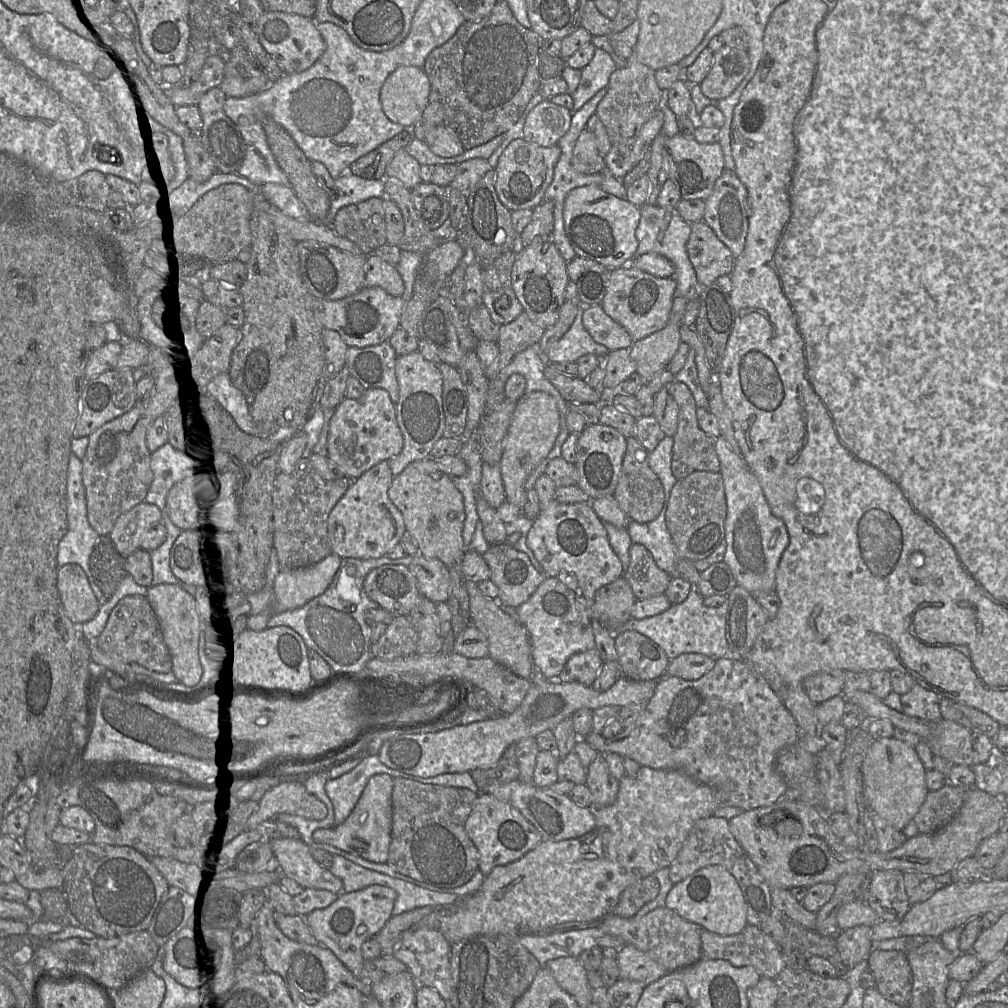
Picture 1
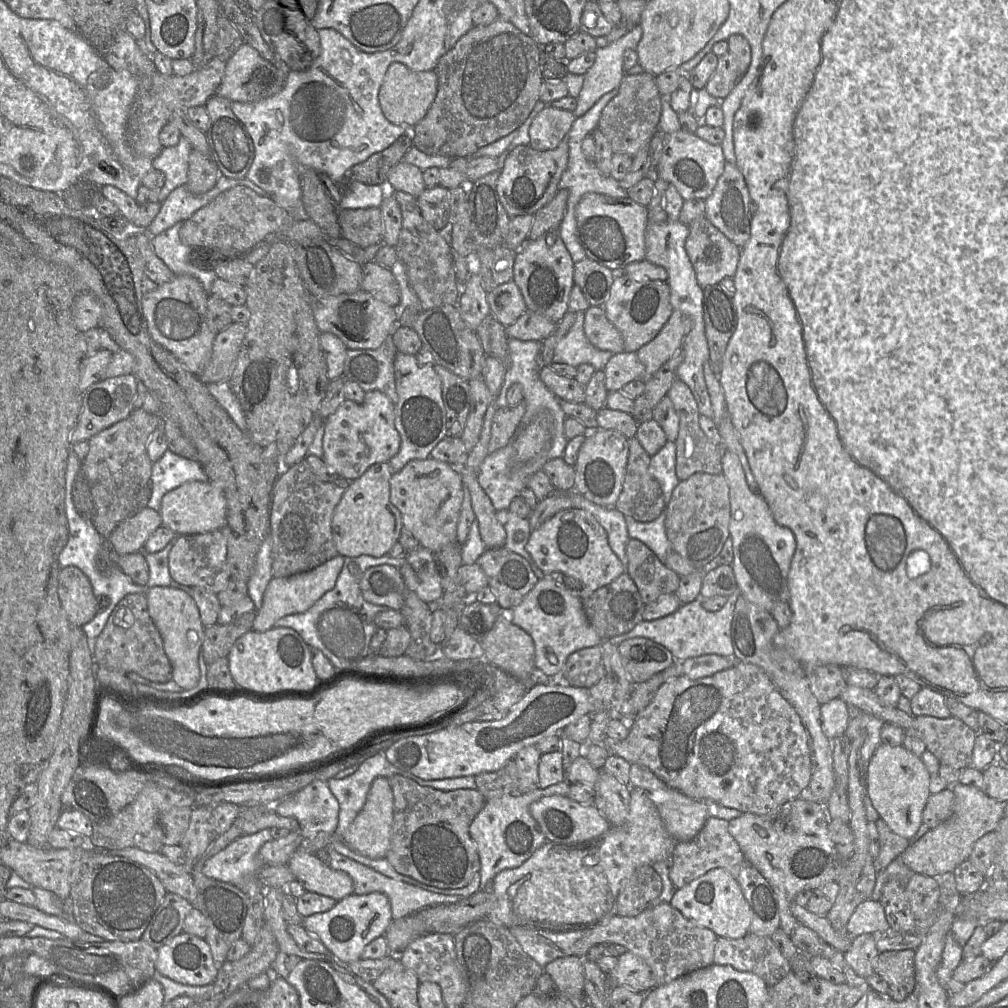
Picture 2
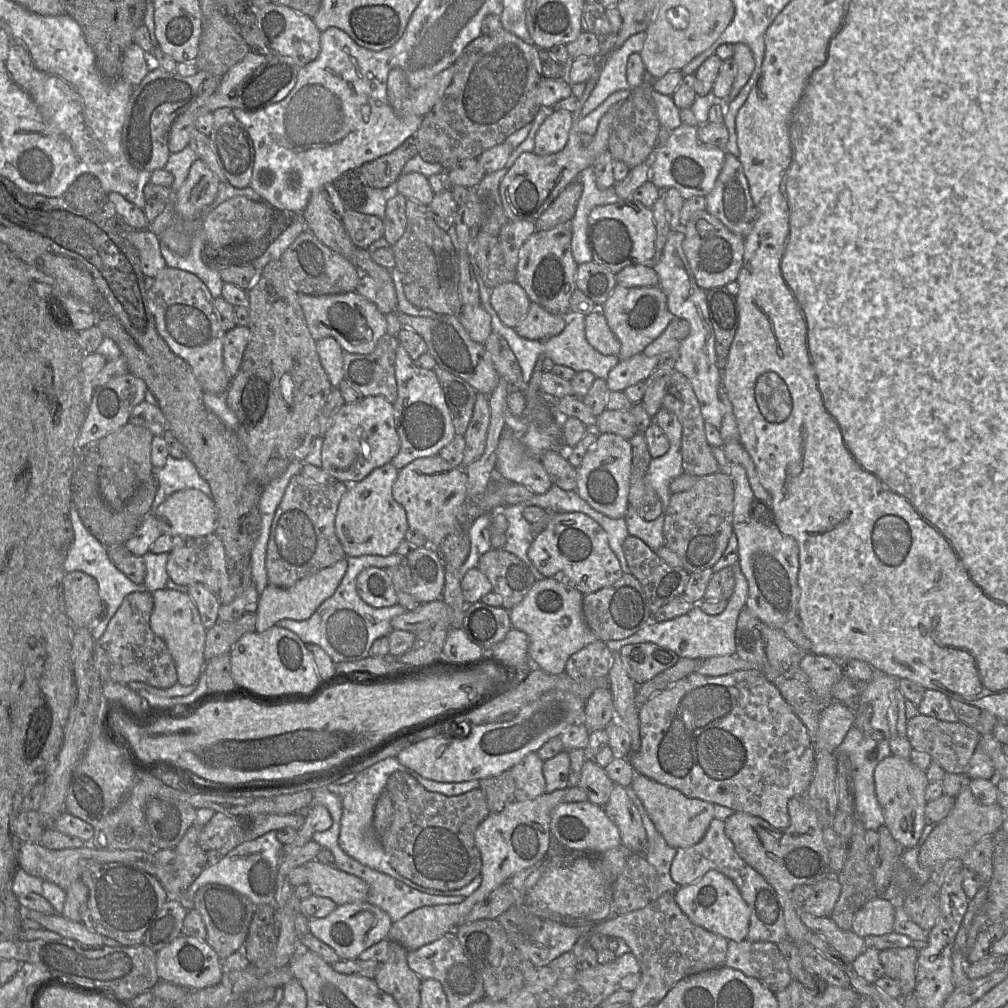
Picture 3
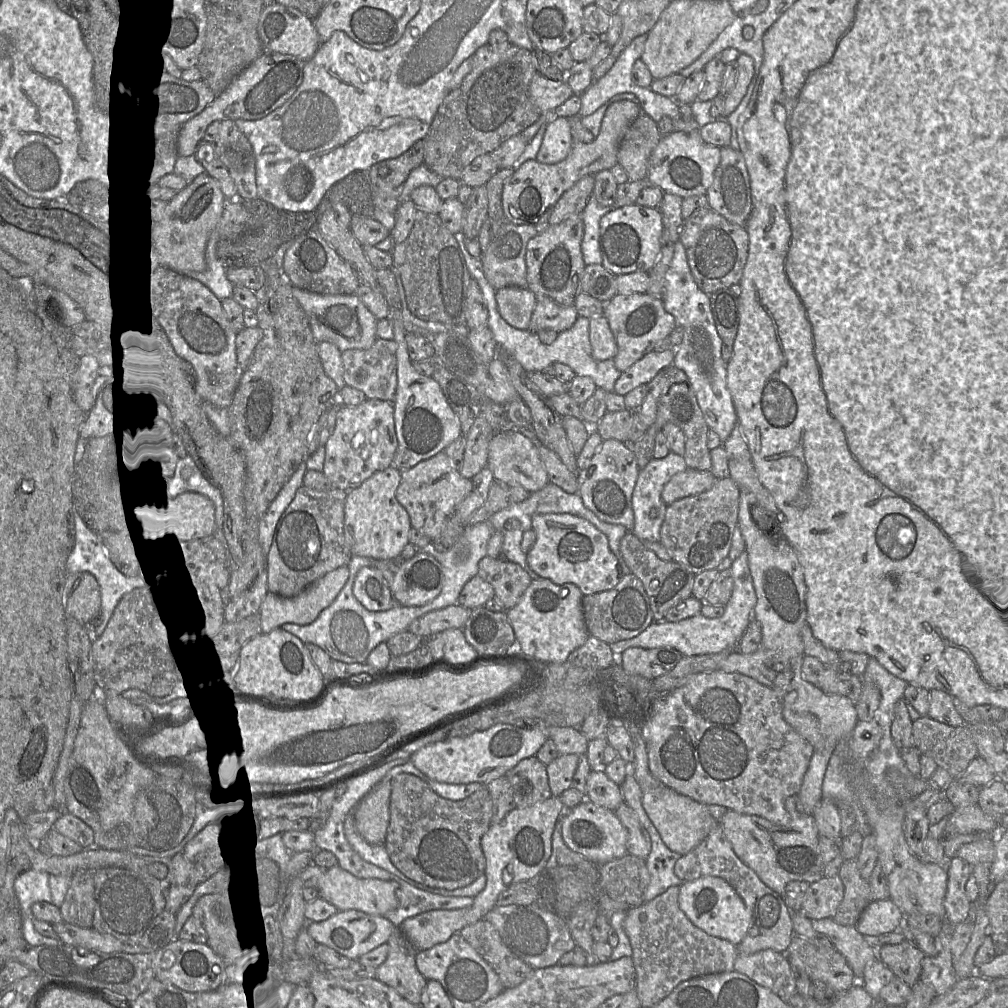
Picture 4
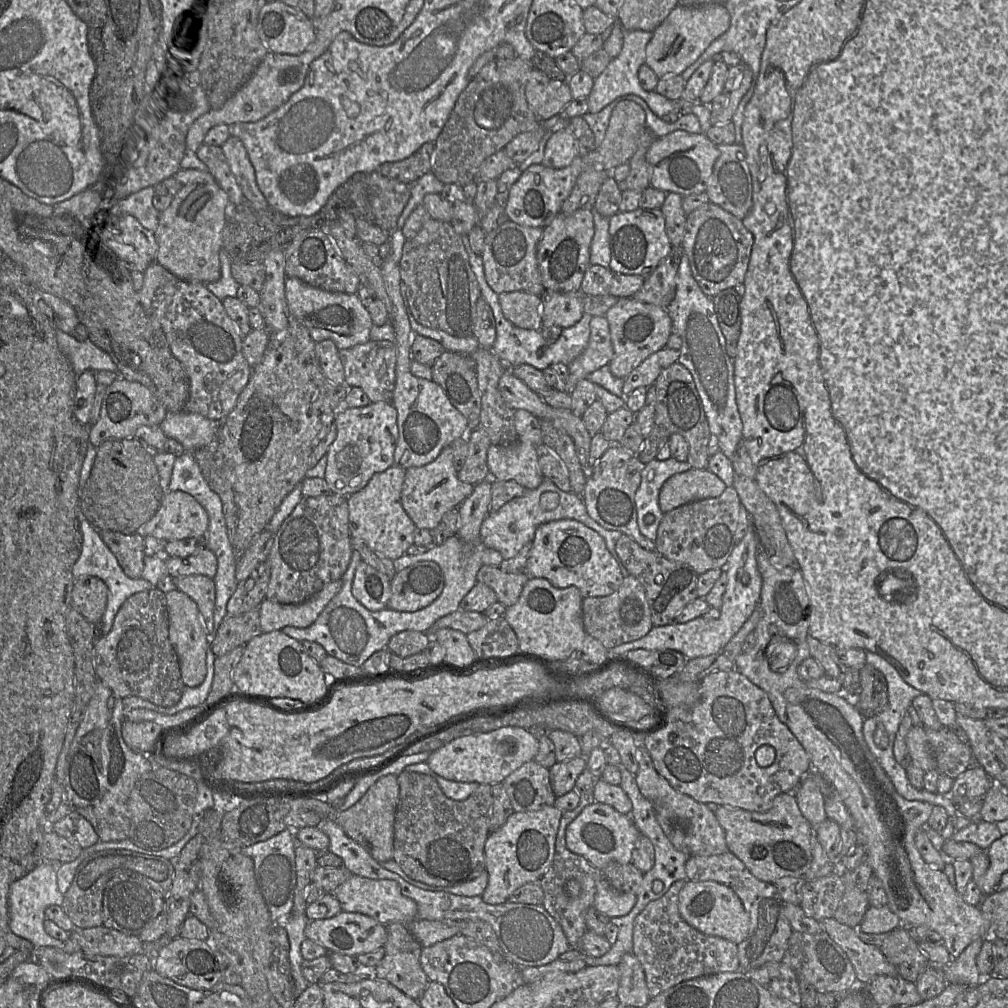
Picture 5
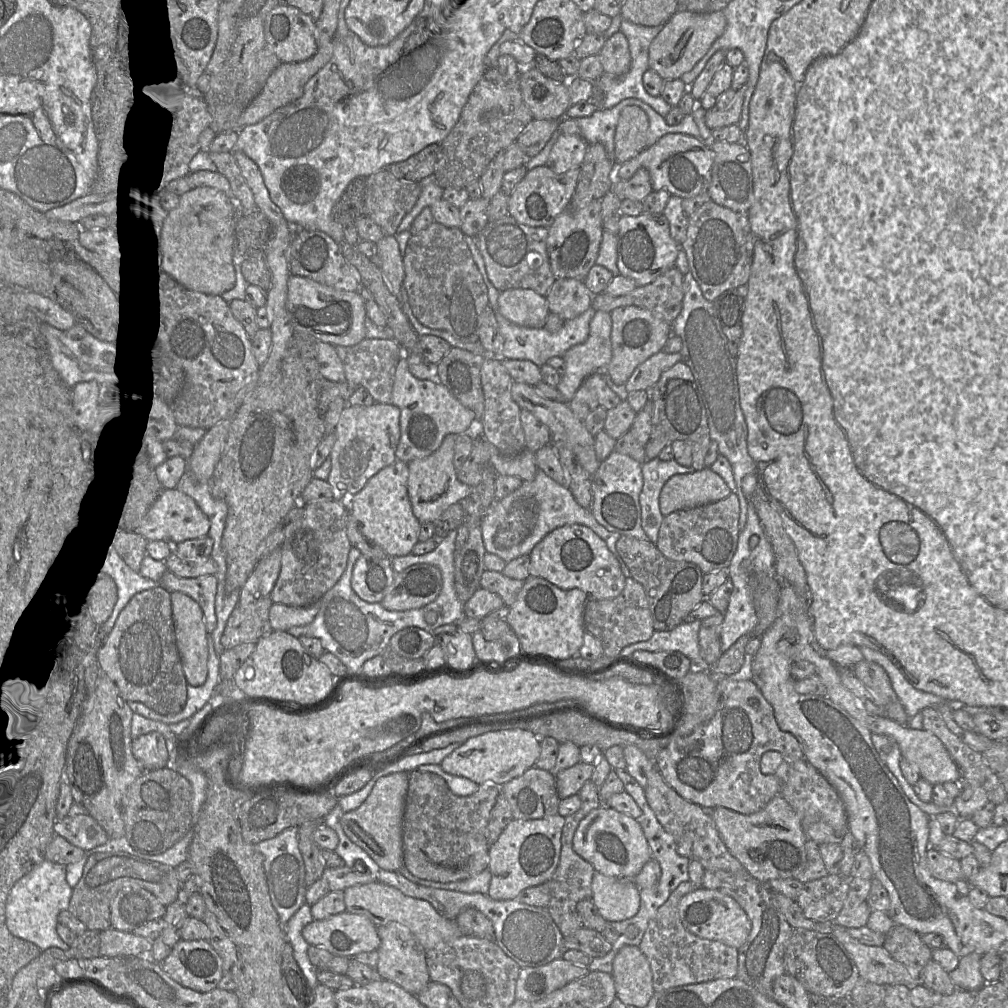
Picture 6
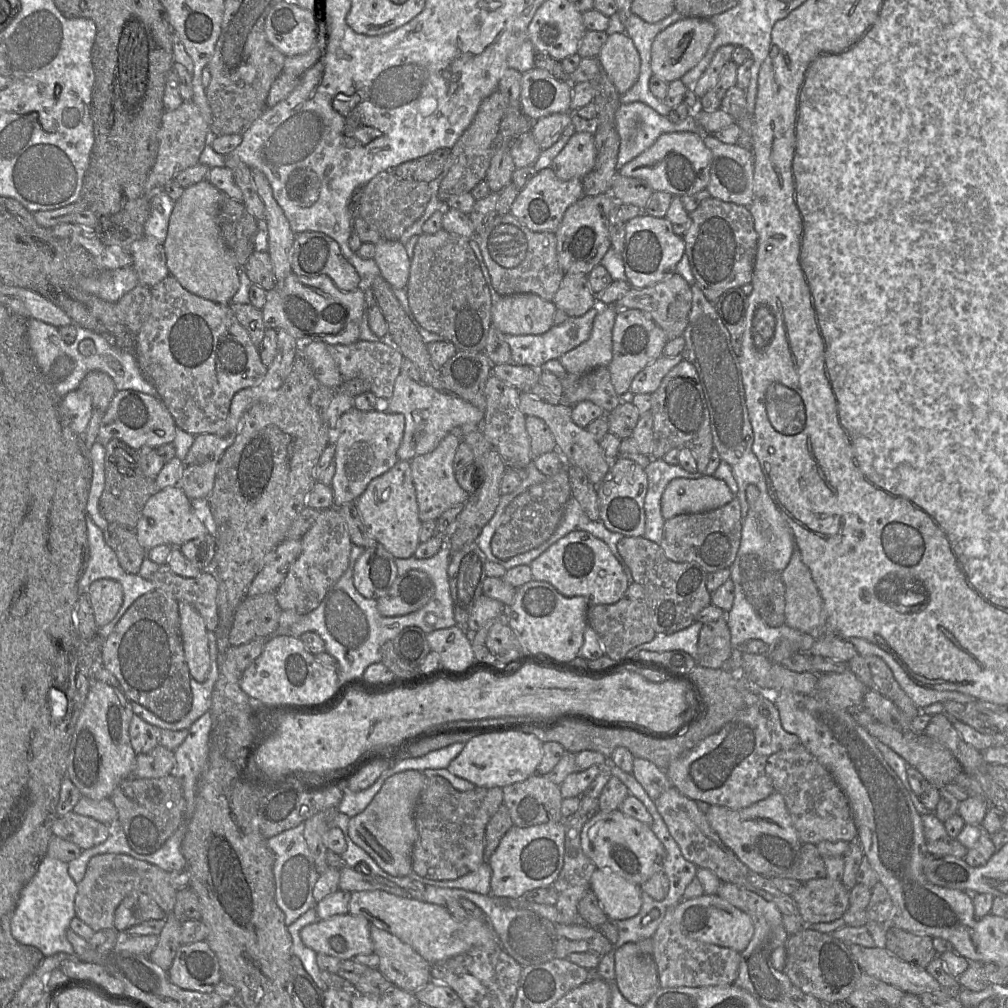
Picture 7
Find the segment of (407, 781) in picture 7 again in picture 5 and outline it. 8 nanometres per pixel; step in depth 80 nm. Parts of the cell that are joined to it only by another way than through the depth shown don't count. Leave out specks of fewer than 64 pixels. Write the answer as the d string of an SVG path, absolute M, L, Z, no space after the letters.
M397 775L381 777L362 798L346 811L336 809L334 821L344 832L364 847L379 863L393 859L394 823L399 799Z

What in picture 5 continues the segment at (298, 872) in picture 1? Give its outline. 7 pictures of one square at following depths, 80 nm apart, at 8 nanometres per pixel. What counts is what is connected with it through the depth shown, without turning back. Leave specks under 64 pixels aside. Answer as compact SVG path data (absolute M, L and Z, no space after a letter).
M351 875L335 889L333 895L339 900L342 911L358 912L368 915L383 925L389 925L395 922L408 924L417 917L416 902L404 896L401 893L399 884L394 880L375 880Z

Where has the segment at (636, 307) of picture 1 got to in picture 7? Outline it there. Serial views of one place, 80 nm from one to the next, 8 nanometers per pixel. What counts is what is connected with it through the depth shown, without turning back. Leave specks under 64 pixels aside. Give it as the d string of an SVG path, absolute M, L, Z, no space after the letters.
M627 308L617 312L612 331L612 360L607 367L618 396L628 392L634 377L663 355L667 341L664 331L642 311Z

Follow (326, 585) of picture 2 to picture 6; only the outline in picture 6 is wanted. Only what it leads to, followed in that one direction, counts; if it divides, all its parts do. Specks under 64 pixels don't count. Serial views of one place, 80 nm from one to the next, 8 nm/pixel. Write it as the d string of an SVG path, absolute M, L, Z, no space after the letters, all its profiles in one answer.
M320 601L307 607L291 607L273 603L269 611L269 621L273 631L287 631L293 626L310 624L320 609Z

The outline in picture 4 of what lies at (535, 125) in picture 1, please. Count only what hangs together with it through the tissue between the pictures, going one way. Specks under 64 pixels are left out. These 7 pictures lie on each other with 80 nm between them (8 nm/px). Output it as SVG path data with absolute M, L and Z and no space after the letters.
M553 117L546 125L536 159L546 164L558 163L568 156L572 141L569 119L566 117Z

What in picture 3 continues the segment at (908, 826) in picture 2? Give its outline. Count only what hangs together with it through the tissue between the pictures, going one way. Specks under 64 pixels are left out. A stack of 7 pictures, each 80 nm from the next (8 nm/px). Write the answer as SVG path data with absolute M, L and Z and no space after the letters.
M891 754L875 767L875 794L883 810L884 826L904 849L914 847L918 843L926 825L925 791L928 783L925 772L914 765L910 759Z

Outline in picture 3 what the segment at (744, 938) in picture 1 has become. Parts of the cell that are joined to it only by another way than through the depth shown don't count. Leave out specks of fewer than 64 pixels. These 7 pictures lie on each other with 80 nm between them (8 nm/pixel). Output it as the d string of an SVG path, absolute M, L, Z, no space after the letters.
M728 941L724 966L757 979L773 993L784 990L794 980L777 945L771 942Z

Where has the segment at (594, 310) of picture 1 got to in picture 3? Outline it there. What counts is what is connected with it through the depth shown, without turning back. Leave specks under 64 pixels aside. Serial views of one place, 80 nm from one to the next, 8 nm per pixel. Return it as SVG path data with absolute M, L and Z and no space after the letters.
M599 310L585 316L585 337L588 343L603 355L619 354L621 344Z

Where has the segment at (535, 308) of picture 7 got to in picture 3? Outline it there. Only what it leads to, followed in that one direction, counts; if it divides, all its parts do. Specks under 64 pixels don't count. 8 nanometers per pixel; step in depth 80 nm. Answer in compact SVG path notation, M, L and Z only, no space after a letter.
M516 281L493 288L490 302L504 325L513 329L524 319L531 304L526 291Z

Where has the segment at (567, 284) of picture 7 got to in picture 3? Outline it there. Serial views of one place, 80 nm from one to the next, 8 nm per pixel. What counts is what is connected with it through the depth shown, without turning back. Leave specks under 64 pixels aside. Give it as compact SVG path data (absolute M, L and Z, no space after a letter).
M531 302L526 316L514 329L523 338L540 340L558 335L566 324L564 315L553 314Z

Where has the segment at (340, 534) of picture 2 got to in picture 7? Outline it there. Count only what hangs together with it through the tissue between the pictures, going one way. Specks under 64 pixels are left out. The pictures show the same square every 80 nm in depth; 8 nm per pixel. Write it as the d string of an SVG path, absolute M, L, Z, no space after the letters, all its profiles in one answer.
M398 460L387 472L369 482L355 501L368 533L395 558L412 557L420 544L422 522L412 480L410 461Z

